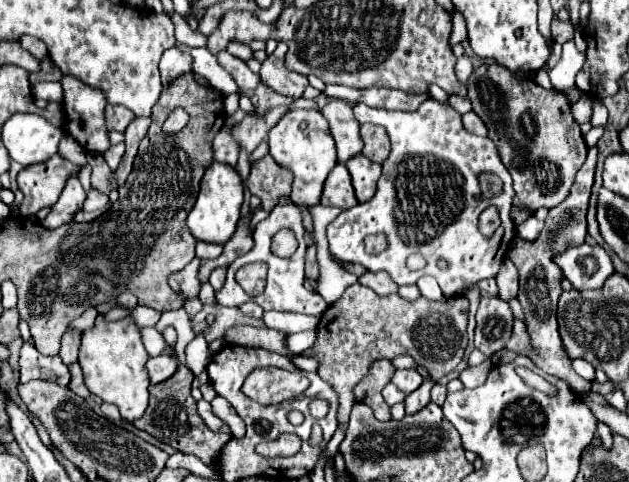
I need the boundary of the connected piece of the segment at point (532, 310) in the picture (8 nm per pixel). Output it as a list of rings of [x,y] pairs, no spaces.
[[[591,147],[587,153],[585,165],[579,169],[579,173],[575,177],[575,183],[571,187],[569,197],[561,205],[549,209],[549,215],[545,219],[545,227],[543,227],[539,239],[537,241],[525,241],[525,239],[517,237],[517,239],[513,239],[513,243],[509,247],[509,259],[519,269],[519,295],[517,295],[517,299],[523,307],[525,325],[527,325],[527,333],[529,333],[531,347],[533,347],[527,357],[545,373],[555,375],[559,379],[565,379],[577,393],[587,393],[591,389],[591,383],[575,373],[575,369],[571,367],[571,357],[567,355],[563,341],[561,341],[561,335],[559,335],[557,301],[559,301],[559,295],[563,291],[561,289],[563,273],[555,265],[553,253],[563,251],[563,249],[573,247],[573,245],[581,245],[585,241],[585,235],[587,235],[585,213],[587,213],[589,195],[591,195],[595,163],[597,163],[597,147]]]

